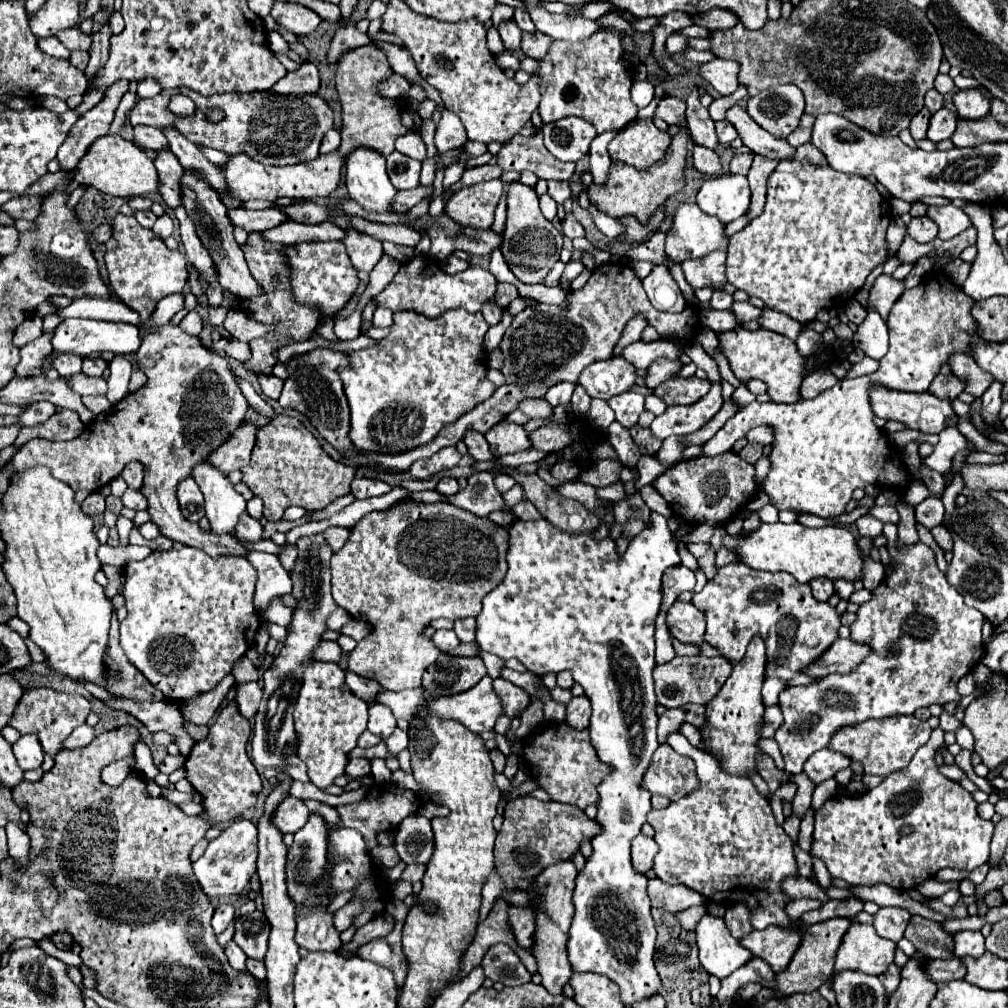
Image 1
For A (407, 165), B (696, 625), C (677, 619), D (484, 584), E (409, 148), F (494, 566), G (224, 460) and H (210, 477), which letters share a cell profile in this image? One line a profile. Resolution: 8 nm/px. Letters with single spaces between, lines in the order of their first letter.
A
B C
D F
E
G
H

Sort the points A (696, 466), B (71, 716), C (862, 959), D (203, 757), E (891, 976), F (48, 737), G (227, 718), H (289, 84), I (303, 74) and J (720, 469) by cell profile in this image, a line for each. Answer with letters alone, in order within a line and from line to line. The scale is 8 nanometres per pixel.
A J
B F
C
D G
E
H I

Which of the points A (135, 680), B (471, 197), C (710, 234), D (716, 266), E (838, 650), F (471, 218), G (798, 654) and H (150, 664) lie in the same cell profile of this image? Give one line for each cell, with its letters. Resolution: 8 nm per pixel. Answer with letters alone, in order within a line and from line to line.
A
B F
C
D
E
G
H

